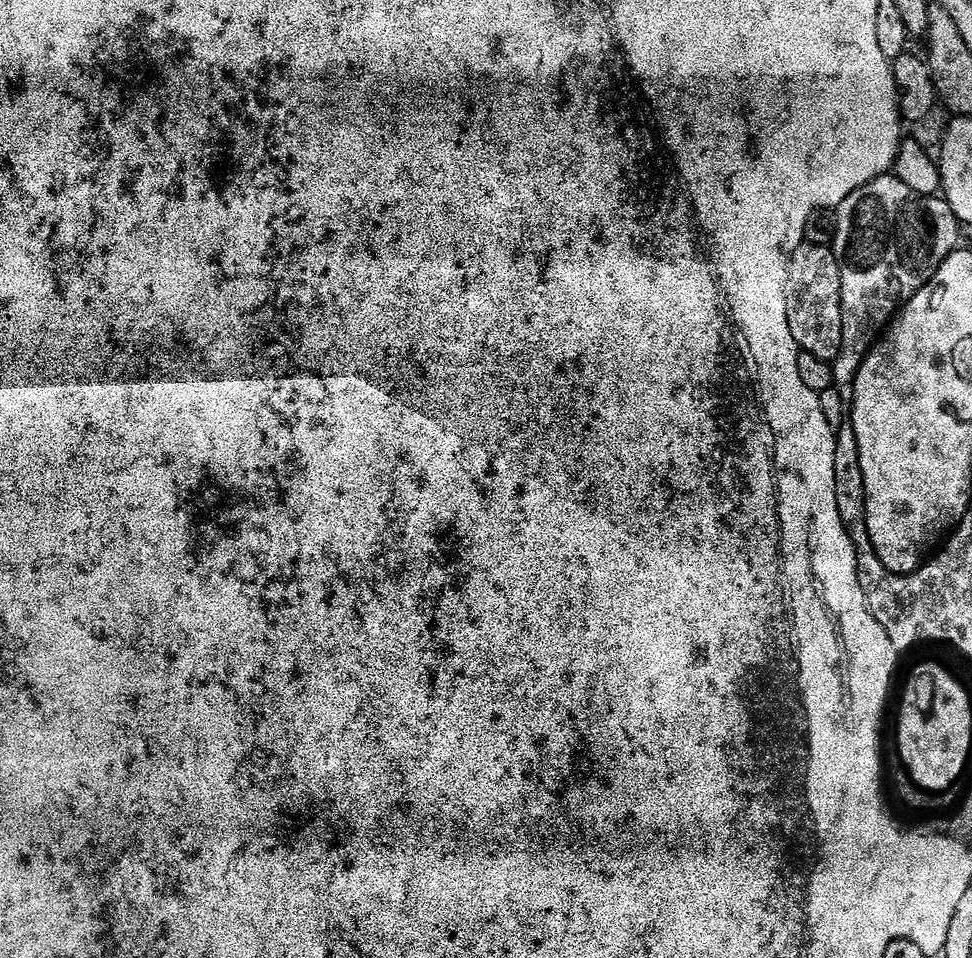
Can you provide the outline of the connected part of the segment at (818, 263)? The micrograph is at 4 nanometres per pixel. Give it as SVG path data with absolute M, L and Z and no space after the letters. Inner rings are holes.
M805 242L790 257L788 278L788 317L796 345L803 351L817 355L822 360L835 362L842 350L842 270L840 269L840 259L836 257L832 248Z

